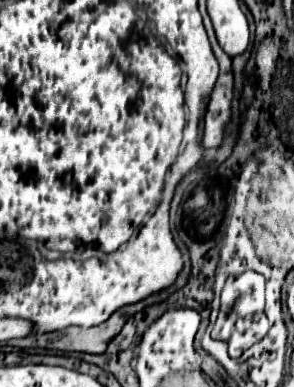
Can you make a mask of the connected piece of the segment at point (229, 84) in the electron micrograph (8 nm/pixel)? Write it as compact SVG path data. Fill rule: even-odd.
M210 36L214 56L220 64L220 78L216 82L216 90L212 92L212 100L206 112L204 126L204 148L220 148L232 118L232 92L234 92L234 76L232 76L232 58L218 46L216 38Z

